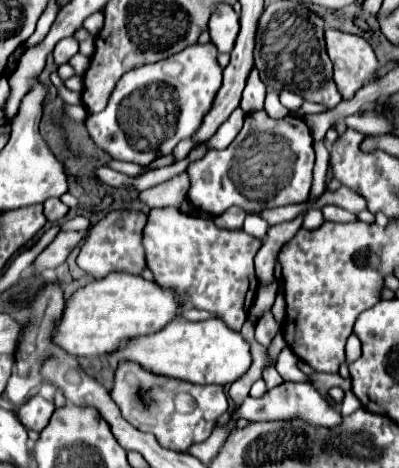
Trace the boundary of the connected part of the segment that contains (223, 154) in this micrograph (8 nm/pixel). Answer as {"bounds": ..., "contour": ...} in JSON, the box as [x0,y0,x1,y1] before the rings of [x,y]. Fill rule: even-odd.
{"bounds":[188,110,312,216],"contour":[[[264,110],[252,112],[228,148],[212,150],[188,164],[188,202],[196,210],[204,210],[212,216],[224,214],[230,206],[238,206],[246,214],[258,214],[266,208],[300,204],[308,200],[312,166],[312,134],[302,118],[286,116],[274,120]]]}

